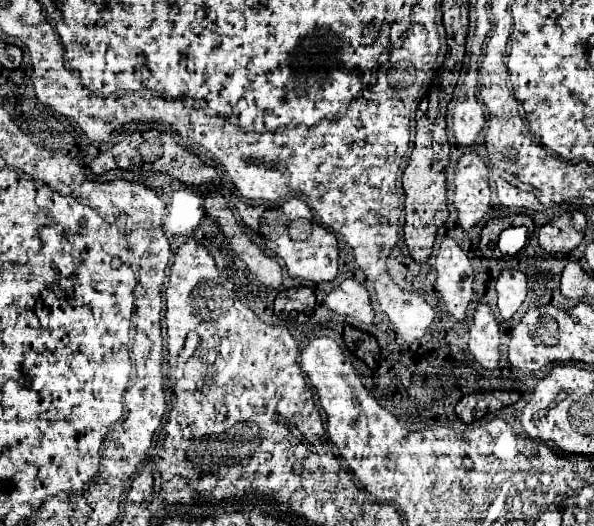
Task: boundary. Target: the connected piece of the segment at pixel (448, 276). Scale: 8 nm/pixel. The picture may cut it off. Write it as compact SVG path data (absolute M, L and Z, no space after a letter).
M444 236L436 256L436 292L444 300L448 312L456 320L466 320L468 304L472 302L474 272L468 254L456 244L454 238Z

